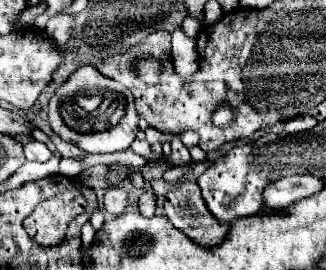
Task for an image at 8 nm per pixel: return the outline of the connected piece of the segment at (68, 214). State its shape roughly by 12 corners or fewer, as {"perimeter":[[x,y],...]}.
{"perimeter":[[68,190],[24,220],[40,246],[60,246],[86,198]]}

